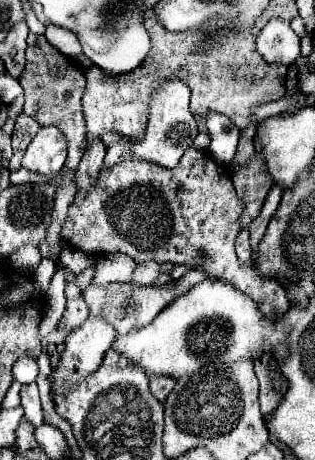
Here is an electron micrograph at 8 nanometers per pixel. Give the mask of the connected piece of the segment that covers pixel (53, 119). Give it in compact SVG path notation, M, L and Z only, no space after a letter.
M40 36L36 46L30 46L26 50L26 68L20 76L20 84L24 88L24 114L40 120L42 126L56 126L64 132L68 140L68 172L74 170L82 158L80 144L86 138L86 126L84 126L84 114L82 114L82 94L86 88L86 80L82 70L64 54L60 54L56 48L52 48L44 36Z

